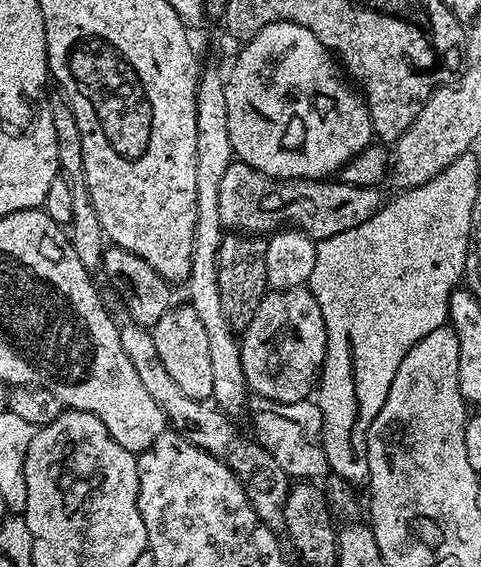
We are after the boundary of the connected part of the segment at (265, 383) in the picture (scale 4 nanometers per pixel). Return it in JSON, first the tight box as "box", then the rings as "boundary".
{"box":[240,286,325,404],"boundary":[[[304,286],[272,290],[264,295],[240,340],[244,381],[249,389],[255,395],[287,404],[313,395],[325,354],[324,315],[311,291]]]}

